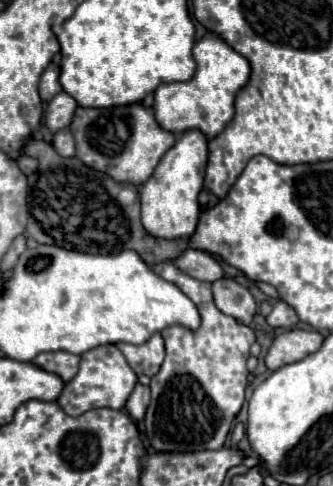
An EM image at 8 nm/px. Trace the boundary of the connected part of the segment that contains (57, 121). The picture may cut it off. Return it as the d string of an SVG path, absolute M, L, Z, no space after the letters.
M66 92L56 94L46 106L46 126L50 128L50 132L54 134L54 132L70 126L76 108L78 108L78 102L70 94L66 94Z

